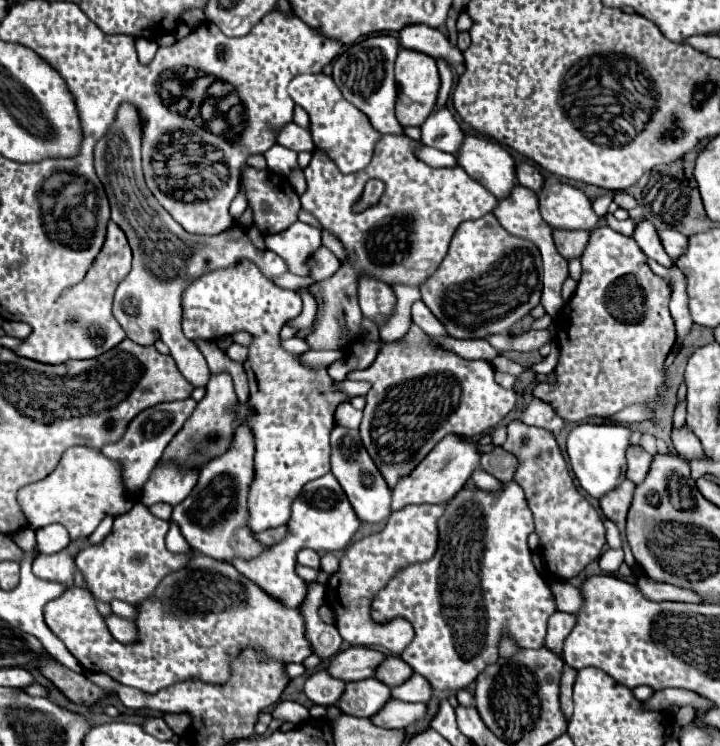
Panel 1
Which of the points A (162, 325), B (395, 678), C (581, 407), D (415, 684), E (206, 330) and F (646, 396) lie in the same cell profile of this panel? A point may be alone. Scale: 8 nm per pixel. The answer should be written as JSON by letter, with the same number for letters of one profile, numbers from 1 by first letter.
{"A":1,"B":2,"C":3,"D":4,"E":5,"F":3}

